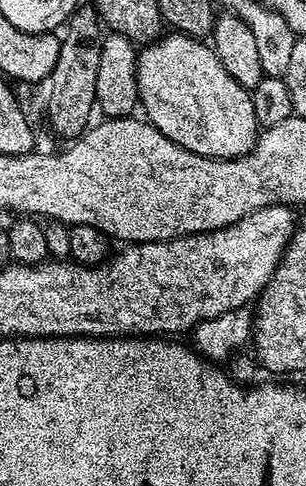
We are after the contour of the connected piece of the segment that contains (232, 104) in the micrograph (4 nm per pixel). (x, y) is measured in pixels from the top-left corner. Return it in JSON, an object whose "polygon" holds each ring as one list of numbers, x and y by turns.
{"polygon":[[165,33,154,39,152,43,144,44,144,46,138,50,137,98,143,111,145,107,146,113,144,112,144,114,147,116,148,122,152,123,155,129,159,129,159,133,163,133,163,137,175,141,175,145,179,145,183,149,187,149,196,155,211,157,212,159,234,159,235,157,243,157,247,153,251,153,253,146,257,143,259,128,255,121,255,105,253,104,253,96,250,88,239,85,239,81,235,81,235,77,231,77,231,73,227,73,227,69,223,69,223,61,219,61,219,57,213,52,213,48,208,42,200,39,192,39,190,35]]}

